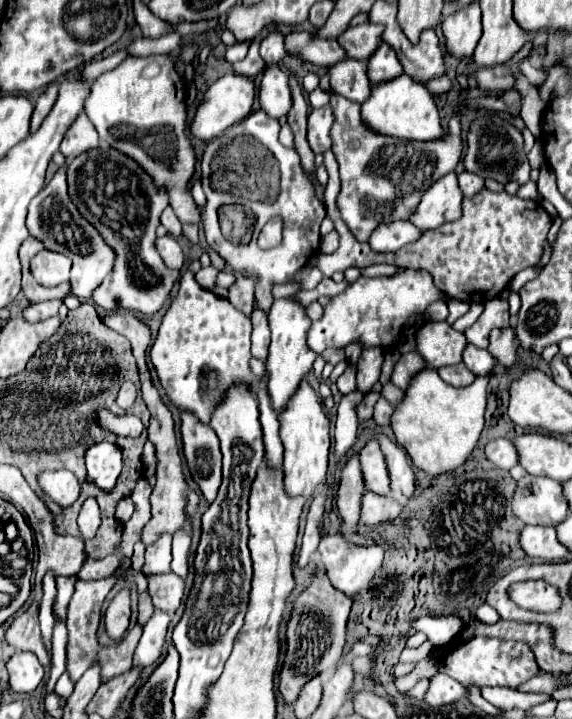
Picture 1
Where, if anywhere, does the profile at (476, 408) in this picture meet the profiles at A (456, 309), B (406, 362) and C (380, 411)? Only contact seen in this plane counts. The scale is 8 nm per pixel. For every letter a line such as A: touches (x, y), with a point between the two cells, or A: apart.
A: apart
B: touches (414, 377)
C: touches (391, 418)

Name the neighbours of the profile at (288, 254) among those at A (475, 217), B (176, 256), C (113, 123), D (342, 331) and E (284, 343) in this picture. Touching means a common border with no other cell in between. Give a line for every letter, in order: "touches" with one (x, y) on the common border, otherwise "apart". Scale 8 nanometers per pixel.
A: touches (325, 209)
B: apart
C: touches (198, 214)
D: apart
E: touches (271, 306)

